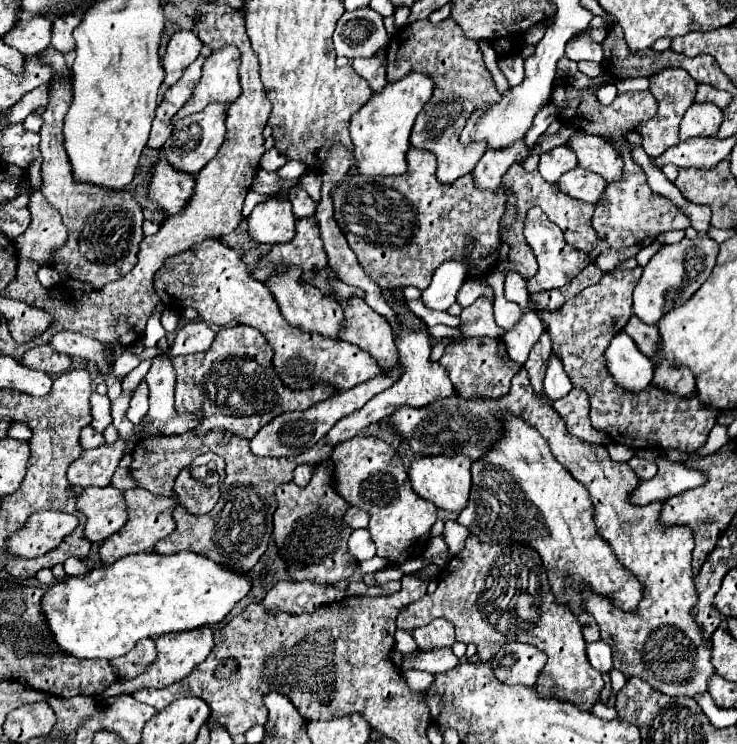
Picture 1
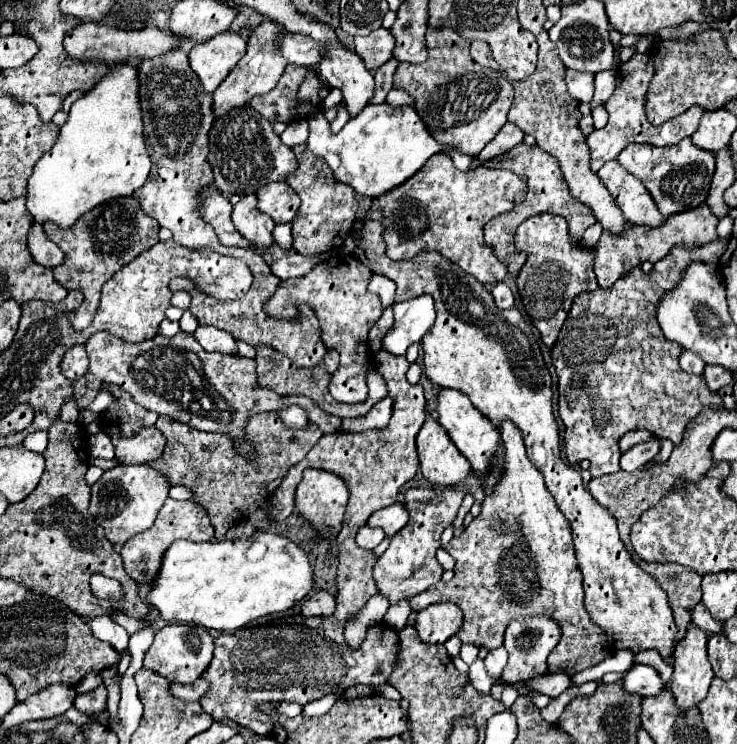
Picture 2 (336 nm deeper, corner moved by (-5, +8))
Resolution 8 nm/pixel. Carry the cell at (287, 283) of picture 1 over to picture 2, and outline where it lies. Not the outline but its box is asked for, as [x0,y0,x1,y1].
[233,194,275,254]

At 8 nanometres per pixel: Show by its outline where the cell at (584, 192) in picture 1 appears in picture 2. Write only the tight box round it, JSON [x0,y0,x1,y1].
[597,160,665,228]

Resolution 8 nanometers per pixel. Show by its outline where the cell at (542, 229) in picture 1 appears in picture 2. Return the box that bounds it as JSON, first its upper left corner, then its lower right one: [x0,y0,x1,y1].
[581,224,603,248]

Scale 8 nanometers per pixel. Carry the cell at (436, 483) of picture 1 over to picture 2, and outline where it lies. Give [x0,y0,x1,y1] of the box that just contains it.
[417,416,471,486]

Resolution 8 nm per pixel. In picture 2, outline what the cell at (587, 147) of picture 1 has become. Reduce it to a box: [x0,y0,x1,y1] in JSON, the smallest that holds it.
[617,138,715,216]

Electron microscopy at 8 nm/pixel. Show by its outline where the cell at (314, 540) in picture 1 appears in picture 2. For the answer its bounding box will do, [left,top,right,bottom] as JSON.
[295,468,349,536]

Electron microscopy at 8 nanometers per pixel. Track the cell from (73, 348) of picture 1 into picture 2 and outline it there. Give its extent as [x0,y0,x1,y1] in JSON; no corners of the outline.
[85,332,343,458]

